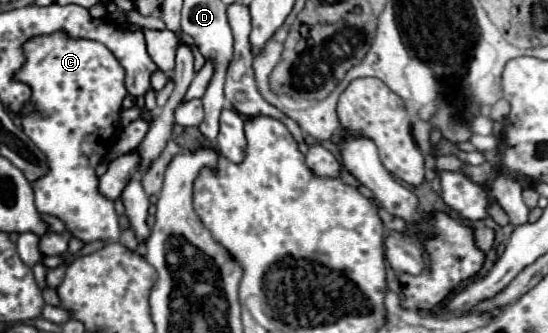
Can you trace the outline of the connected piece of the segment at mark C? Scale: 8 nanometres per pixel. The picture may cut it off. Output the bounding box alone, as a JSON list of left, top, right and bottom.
[16,33,126,243]

